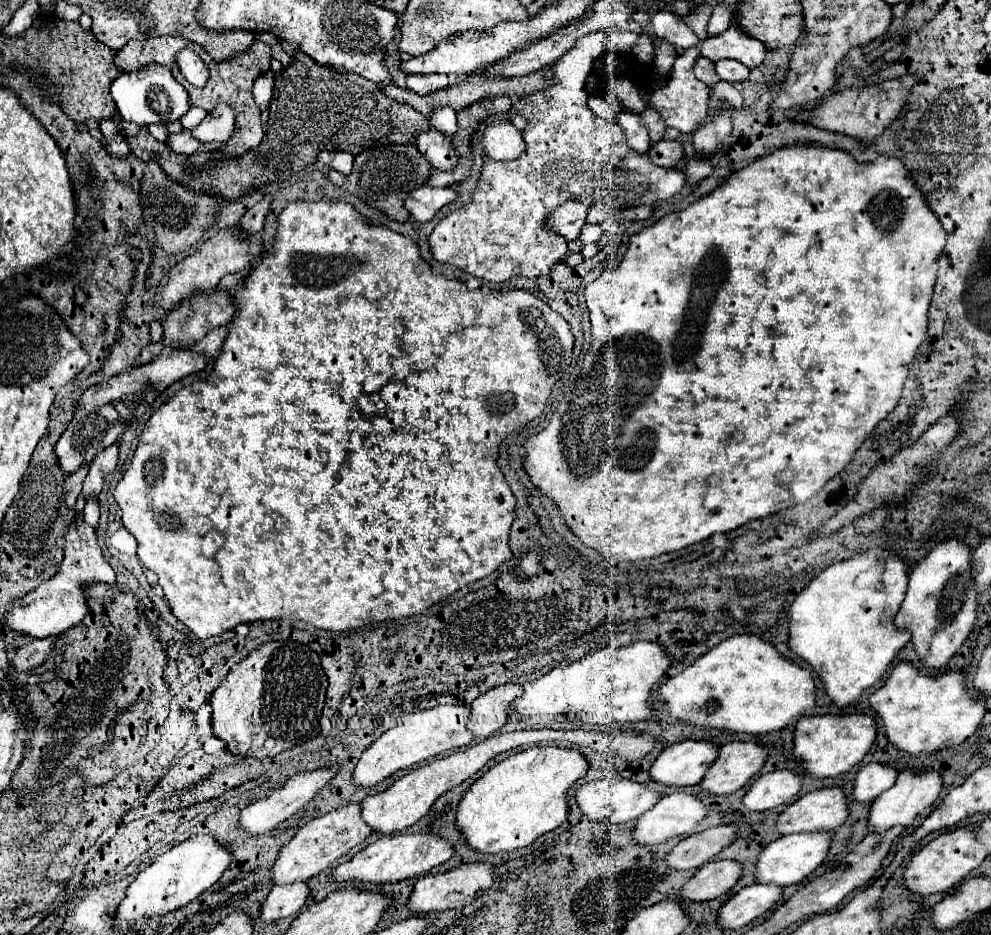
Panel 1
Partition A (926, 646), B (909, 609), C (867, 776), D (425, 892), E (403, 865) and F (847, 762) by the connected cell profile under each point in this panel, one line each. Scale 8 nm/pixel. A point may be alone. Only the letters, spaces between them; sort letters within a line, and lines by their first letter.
A B
C
D
E
F

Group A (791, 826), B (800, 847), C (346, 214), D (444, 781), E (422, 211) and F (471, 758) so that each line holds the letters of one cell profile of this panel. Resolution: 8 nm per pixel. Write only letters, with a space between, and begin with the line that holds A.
A
B
C
D F
E

